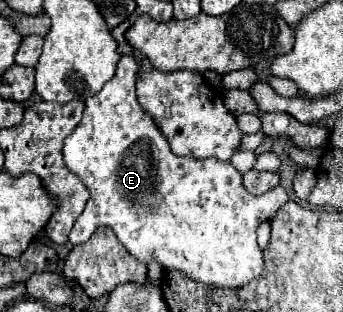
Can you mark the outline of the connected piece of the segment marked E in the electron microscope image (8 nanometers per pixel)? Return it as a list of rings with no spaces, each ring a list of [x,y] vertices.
[[[122,57],[114,77],[104,83],[102,91],[86,99],[80,125],[64,139],[64,165],[80,177],[90,191],[90,199],[68,235],[70,243],[82,245],[98,225],[108,225],[114,229],[126,251],[140,263],[148,265],[150,261],[156,261],[164,269],[182,271],[192,281],[210,287],[238,289],[248,285],[264,271],[264,253],[256,243],[256,229],[262,221],[270,221],[288,201],[286,189],[278,185],[264,195],[250,195],[232,163],[174,155],[156,123],[136,101],[136,71],[134,59]]]

